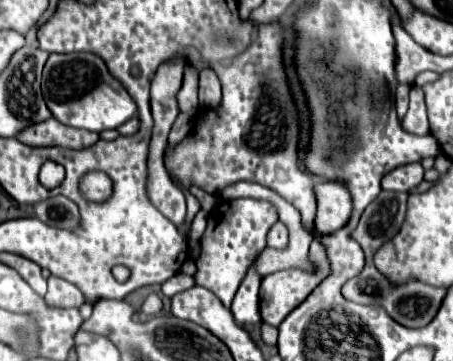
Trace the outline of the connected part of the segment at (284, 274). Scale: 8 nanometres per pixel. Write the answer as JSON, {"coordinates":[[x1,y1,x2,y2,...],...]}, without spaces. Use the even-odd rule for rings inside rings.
{"coordinates":[[313,241,313,265,315,265,313,273,301,271,301,269,285,269,285,271,277,271,277,273,263,277,261,291,259,291,259,299,261,299,259,307,261,307,263,323,277,327,297,305,301,305,307,299,307,293,311,293,319,285,319,281,323,281,329,275,329,263,327,263,325,247,319,241]]}

